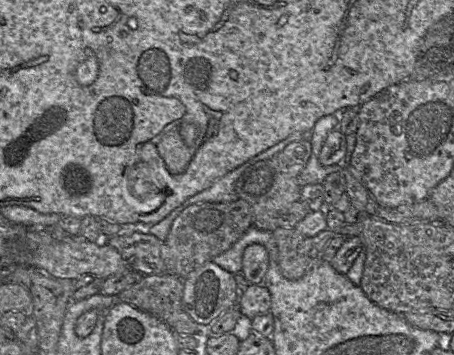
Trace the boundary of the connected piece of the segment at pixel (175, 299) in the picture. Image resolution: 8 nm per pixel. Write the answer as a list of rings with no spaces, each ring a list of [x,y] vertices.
[[[153,274],[144,276],[140,282],[135,283],[129,288],[123,290],[121,293],[118,294],[118,298],[120,299],[121,302],[125,302],[163,321],[169,326],[169,328],[174,332],[174,334],[193,335],[196,332],[201,331],[203,326],[208,325],[197,324],[185,312],[182,305],[183,289],[184,289],[184,281],[181,278],[169,274],[156,274],[156,275]]]

